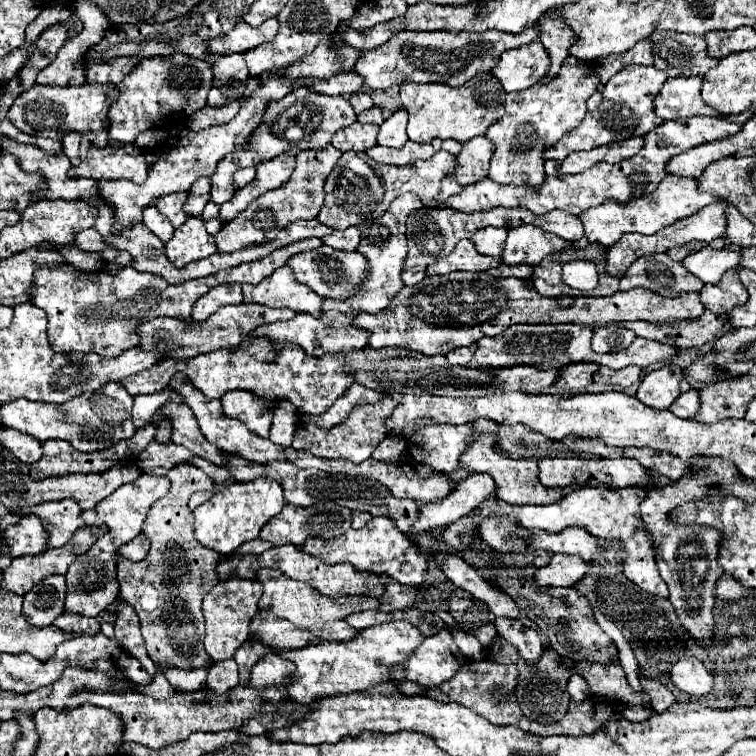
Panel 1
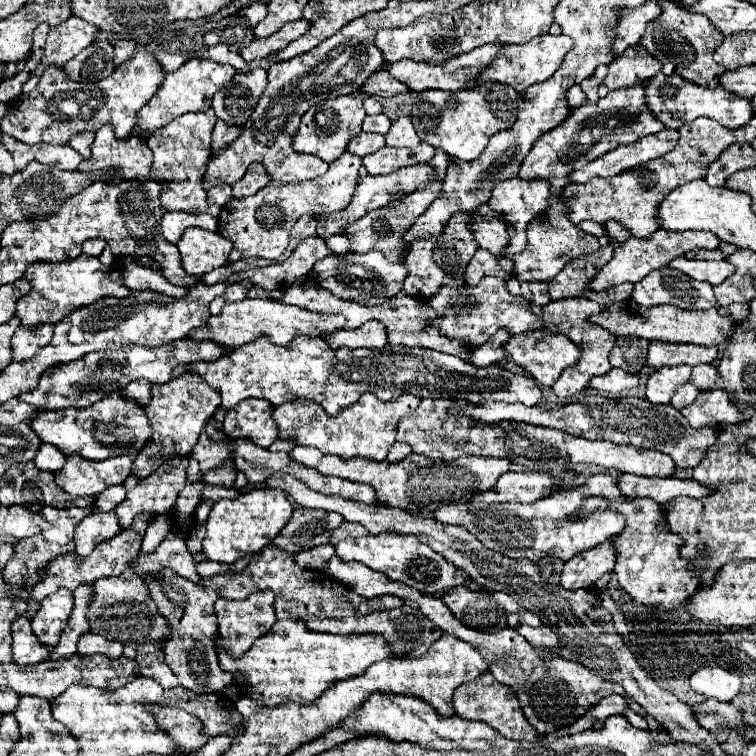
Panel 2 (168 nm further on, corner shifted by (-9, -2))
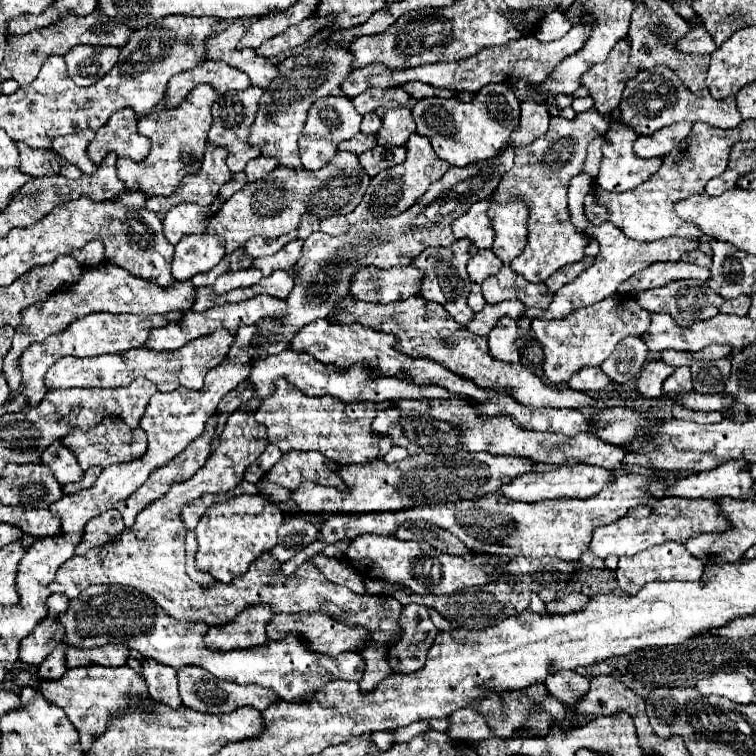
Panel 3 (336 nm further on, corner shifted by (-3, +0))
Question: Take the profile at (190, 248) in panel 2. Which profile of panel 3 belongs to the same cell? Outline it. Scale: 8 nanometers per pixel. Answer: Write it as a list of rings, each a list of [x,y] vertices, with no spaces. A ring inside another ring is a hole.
[[[189,234],[179,240],[173,256],[173,276],[189,280],[195,274],[207,272],[225,256],[225,240],[211,234]]]

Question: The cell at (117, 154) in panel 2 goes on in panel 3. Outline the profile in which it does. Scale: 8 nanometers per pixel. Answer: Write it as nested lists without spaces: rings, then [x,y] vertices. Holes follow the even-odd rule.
[[[119,110],[113,114],[87,146],[87,154],[95,166],[99,166],[109,152],[119,158],[131,158],[133,162],[147,158],[149,140],[137,132],[137,118],[133,110]]]

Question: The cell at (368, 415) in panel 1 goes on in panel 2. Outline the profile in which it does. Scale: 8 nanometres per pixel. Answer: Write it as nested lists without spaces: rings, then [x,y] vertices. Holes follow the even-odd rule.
[[[363,394],[351,408],[345,408],[337,416],[327,416],[323,406],[313,400],[291,400],[273,408],[273,420],[277,424],[281,440],[295,440],[297,444],[303,446],[315,446],[323,454],[337,454],[343,460],[355,456],[369,458],[369,460],[385,460],[391,446],[395,444],[397,422],[405,414],[413,412],[417,406],[419,406],[419,398],[411,394],[403,394],[391,402],[381,402],[373,394]]]

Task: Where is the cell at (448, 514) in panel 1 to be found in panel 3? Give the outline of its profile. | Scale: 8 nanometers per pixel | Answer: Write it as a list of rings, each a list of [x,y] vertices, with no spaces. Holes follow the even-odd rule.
[[[567,464],[559,466],[559,470],[549,472],[525,472],[513,478],[509,484],[499,488],[499,494],[509,500],[521,500],[521,502],[539,502],[547,498],[589,498],[605,488],[605,482],[613,476],[611,470],[605,470],[601,466],[589,466],[589,464]]]

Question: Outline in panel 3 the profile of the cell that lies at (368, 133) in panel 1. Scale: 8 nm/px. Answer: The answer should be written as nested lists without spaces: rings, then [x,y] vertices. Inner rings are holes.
[[[355,134],[351,140],[345,140],[339,144],[339,150],[349,150],[353,154],[361,154],[365,150],[371,150],[373,146],[377,146],[377,138],[375,136],[369,136],[369,134]]]

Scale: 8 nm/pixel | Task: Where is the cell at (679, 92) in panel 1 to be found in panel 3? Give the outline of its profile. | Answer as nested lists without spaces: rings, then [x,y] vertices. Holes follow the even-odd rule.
[[[655,66],[651,70],[639,72],[637,78],[633,78],[629,86],[625,86],[619,110],[621,116],[625,118],[625,124],[633,128],[637,136],[653,134],[655,130],[661,130],[681,120],[689,120],[689,122],[699,120],[715,128],[735,128],[741,122],[741,116],[737,114],[737,106],[735,106],[735,96],[721,98],[721,100],[711,96],[707,98],[695,96],[683,86],[683,82],[675,76],[675,72],[665,66]]]

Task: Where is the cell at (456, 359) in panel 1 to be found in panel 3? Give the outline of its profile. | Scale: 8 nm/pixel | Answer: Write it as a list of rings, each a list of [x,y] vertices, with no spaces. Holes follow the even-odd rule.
[[[501,318],[489,332],[489,354],[497,360],[519,362],[517,350],[517,324],[509,318]]]

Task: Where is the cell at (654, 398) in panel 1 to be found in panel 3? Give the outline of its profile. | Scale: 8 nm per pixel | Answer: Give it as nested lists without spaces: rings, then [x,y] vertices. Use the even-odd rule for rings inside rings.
[[[661,360],[647,362],[637,380],[637,388],[645,398],[659,398],[663,394],[663,382],[673,374],[673,366],[663,364]]]

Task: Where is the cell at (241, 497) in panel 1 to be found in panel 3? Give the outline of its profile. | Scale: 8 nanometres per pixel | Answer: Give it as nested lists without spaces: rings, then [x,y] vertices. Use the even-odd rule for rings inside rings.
[[[263,494],[233,496],[227,502],[211,504],[195,528],[199,542],[195,554],[197,568],[207,570],[215,580],[229,584],[235,576],[243,574],[257,556],[269,552],[271,546],[277,544],[277,528],[283,520],[285,516],[281,508],[269,502]]]

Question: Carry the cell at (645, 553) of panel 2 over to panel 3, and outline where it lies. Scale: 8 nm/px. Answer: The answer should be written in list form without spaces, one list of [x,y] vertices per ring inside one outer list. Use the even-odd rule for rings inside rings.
[[[665,542],[661,546],[651,546],[649,550],[643,550],[635,556],[621,556],[619,566],[615,570],[617,584],[625,594],[637,594],[647,582],[653,580],[697,580],[701,578],[705,570],[705,564],[691,556],[683,544],[677,542]]]

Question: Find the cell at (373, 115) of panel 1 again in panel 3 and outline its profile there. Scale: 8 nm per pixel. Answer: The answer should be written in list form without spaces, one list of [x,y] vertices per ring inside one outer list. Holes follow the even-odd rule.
[[[373,112],[373,114],[365,114],[363,116],[363,122],[361,122],[361,132],[365,134],[377,134],[379,128],[381,128],[381,118]]]

